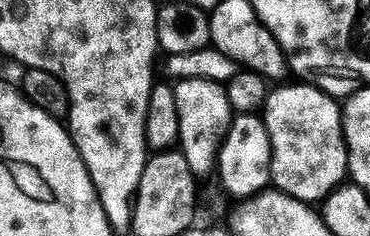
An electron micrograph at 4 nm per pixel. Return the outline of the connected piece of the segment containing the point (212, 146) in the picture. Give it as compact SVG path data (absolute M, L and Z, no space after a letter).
M184 78L175 81L173 88L176 112L180 116L178 146L184 160L188 160L188 168L194 173L195 179L202 180L205 174L215 173L218 149L230 126L232 111L228 104L226 87L223 83L203 78Z

